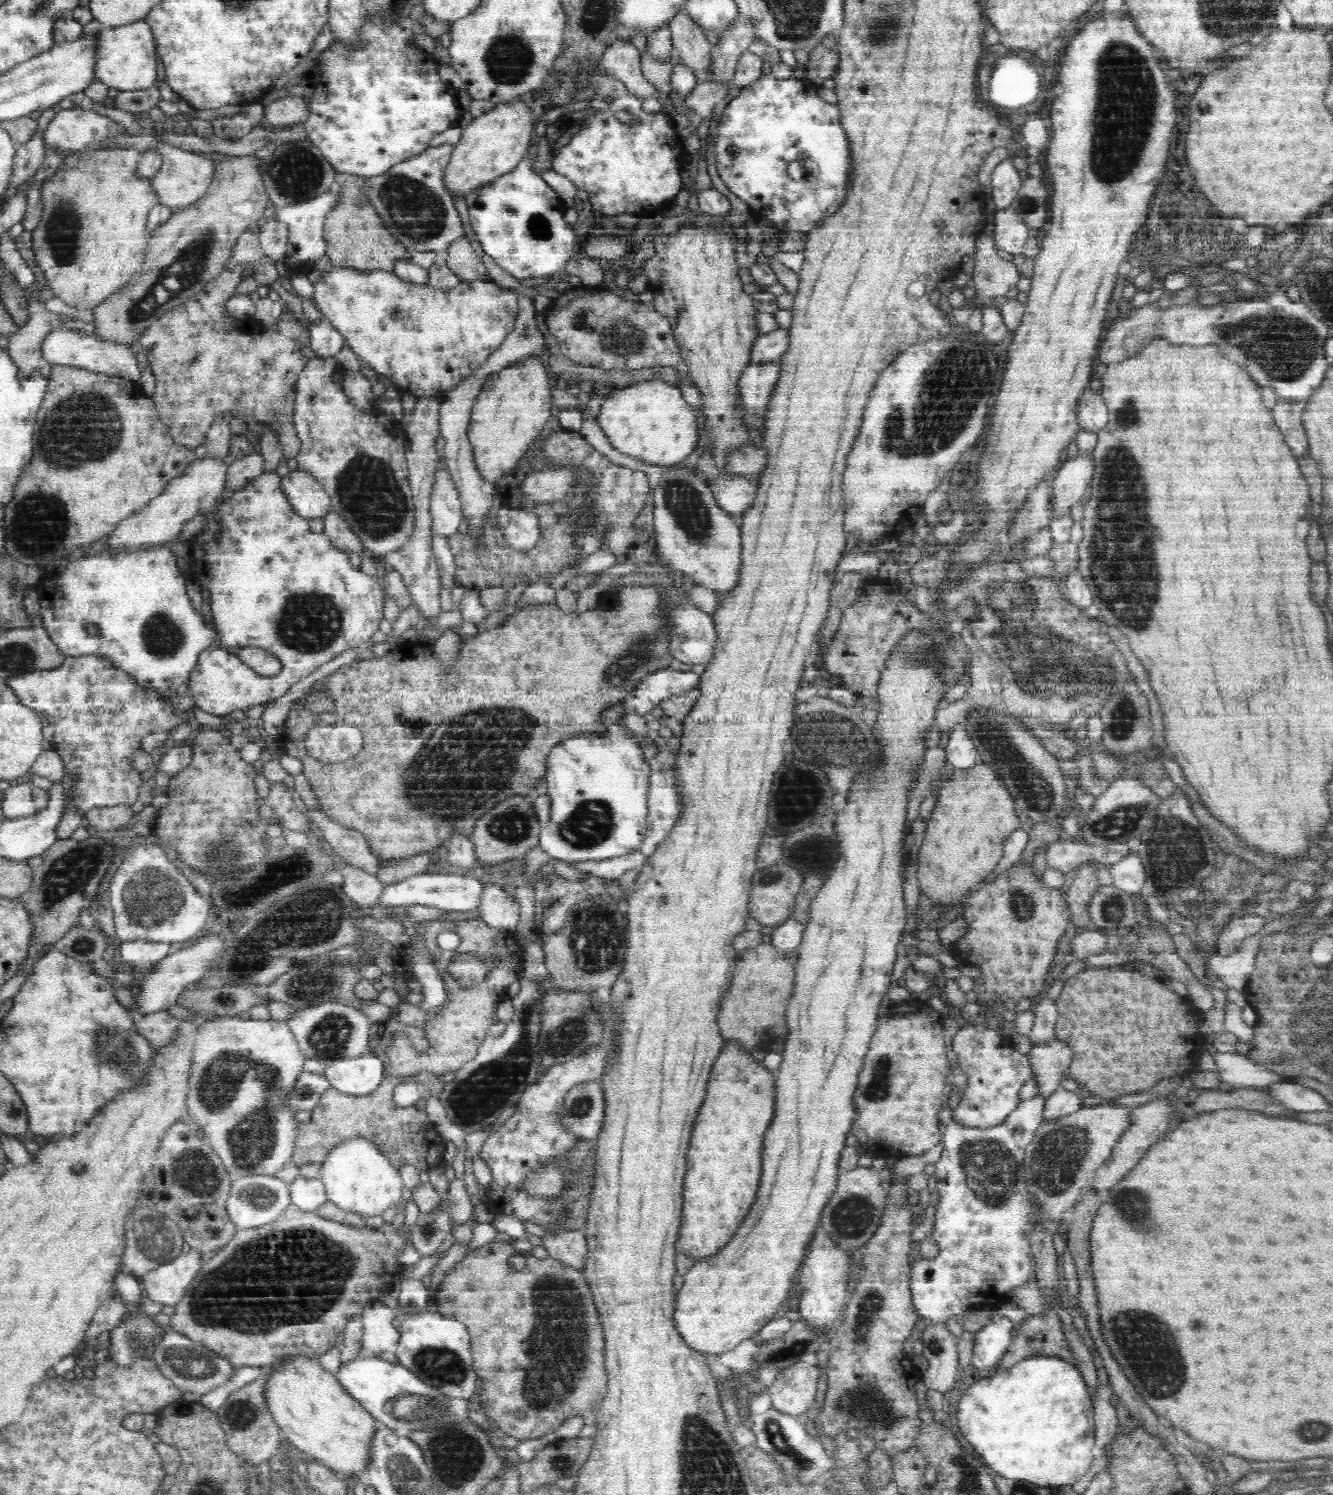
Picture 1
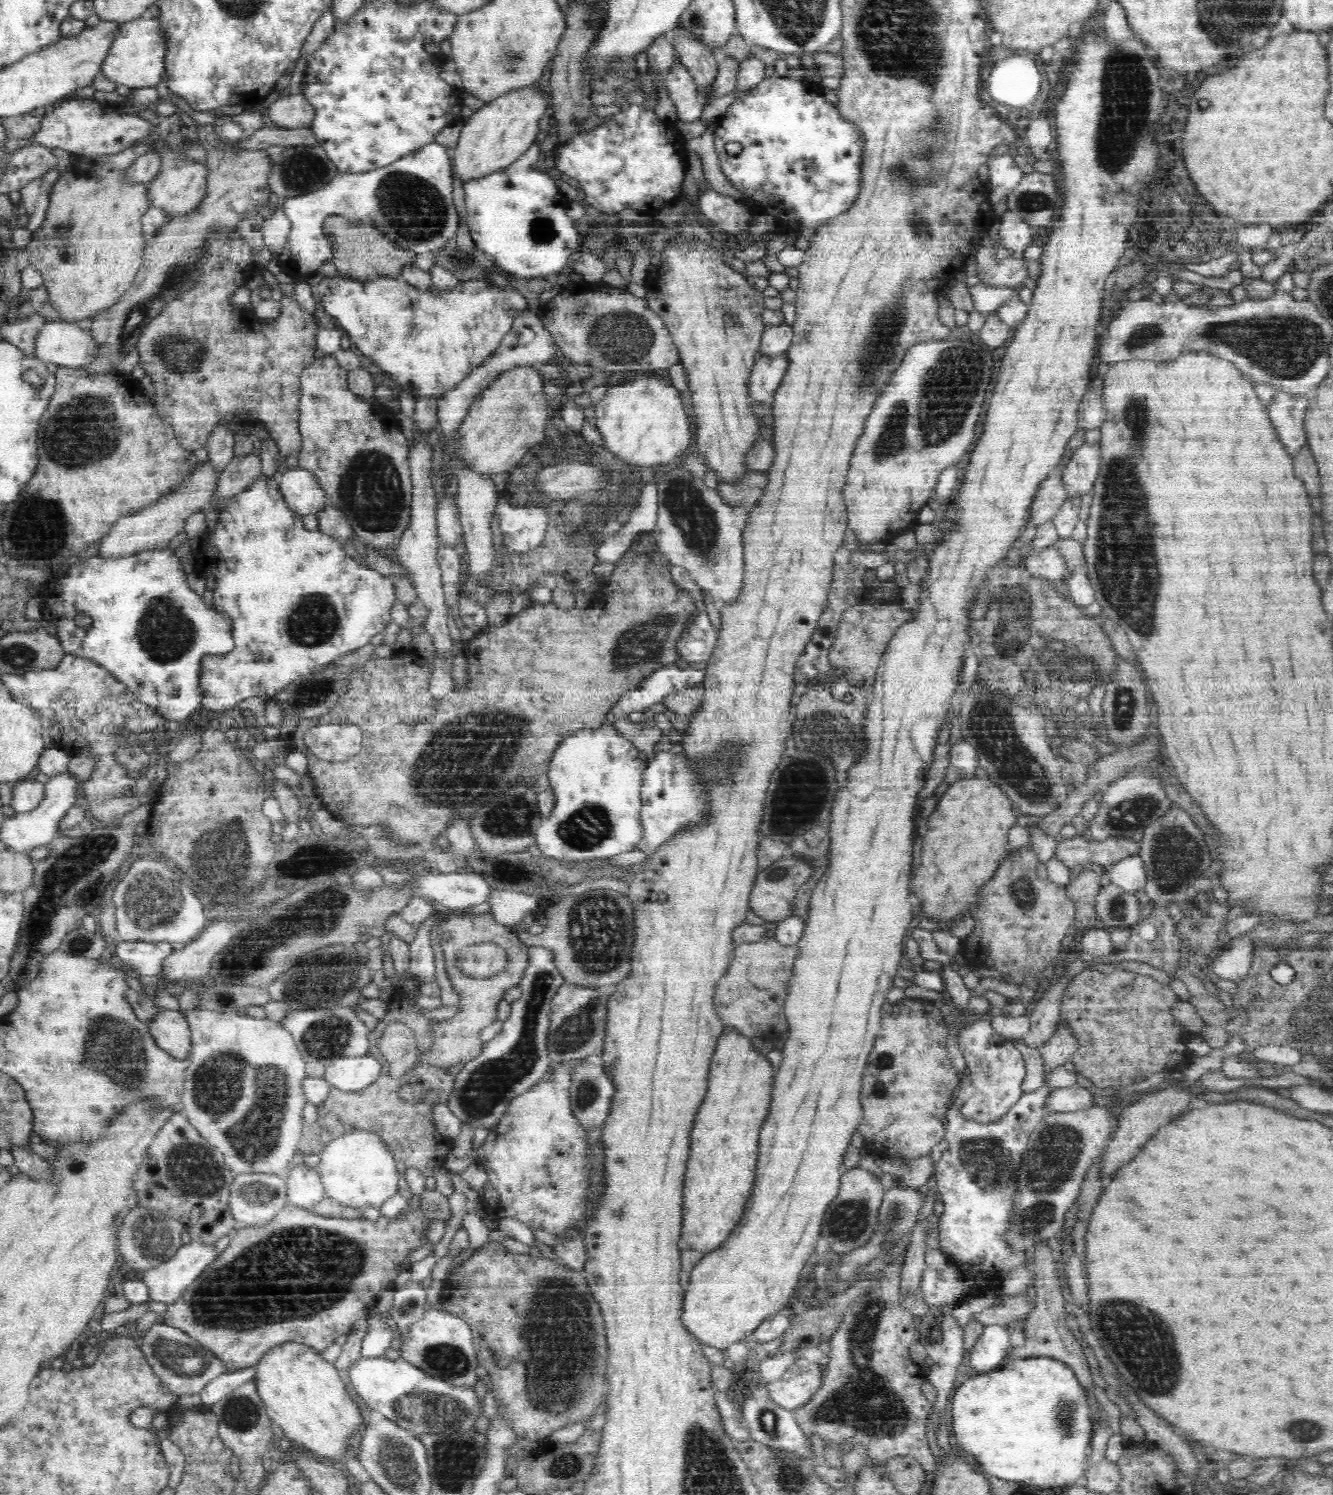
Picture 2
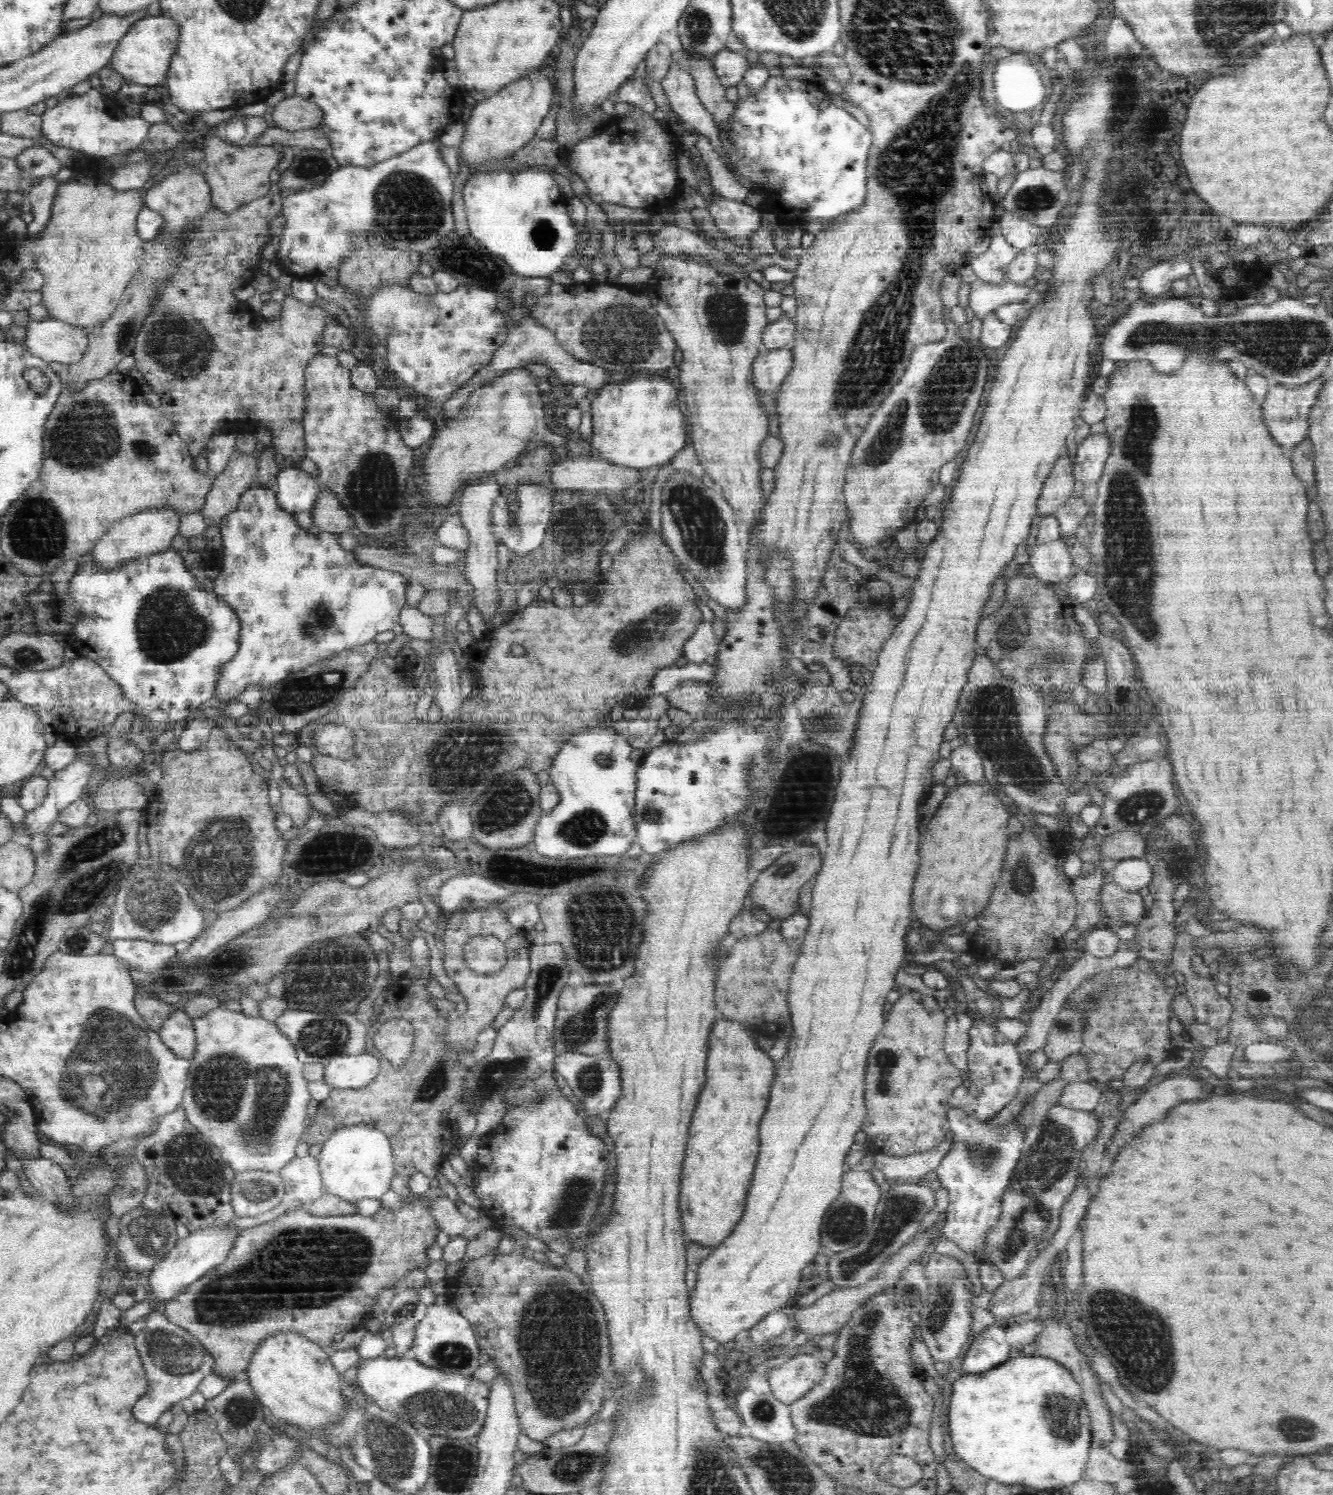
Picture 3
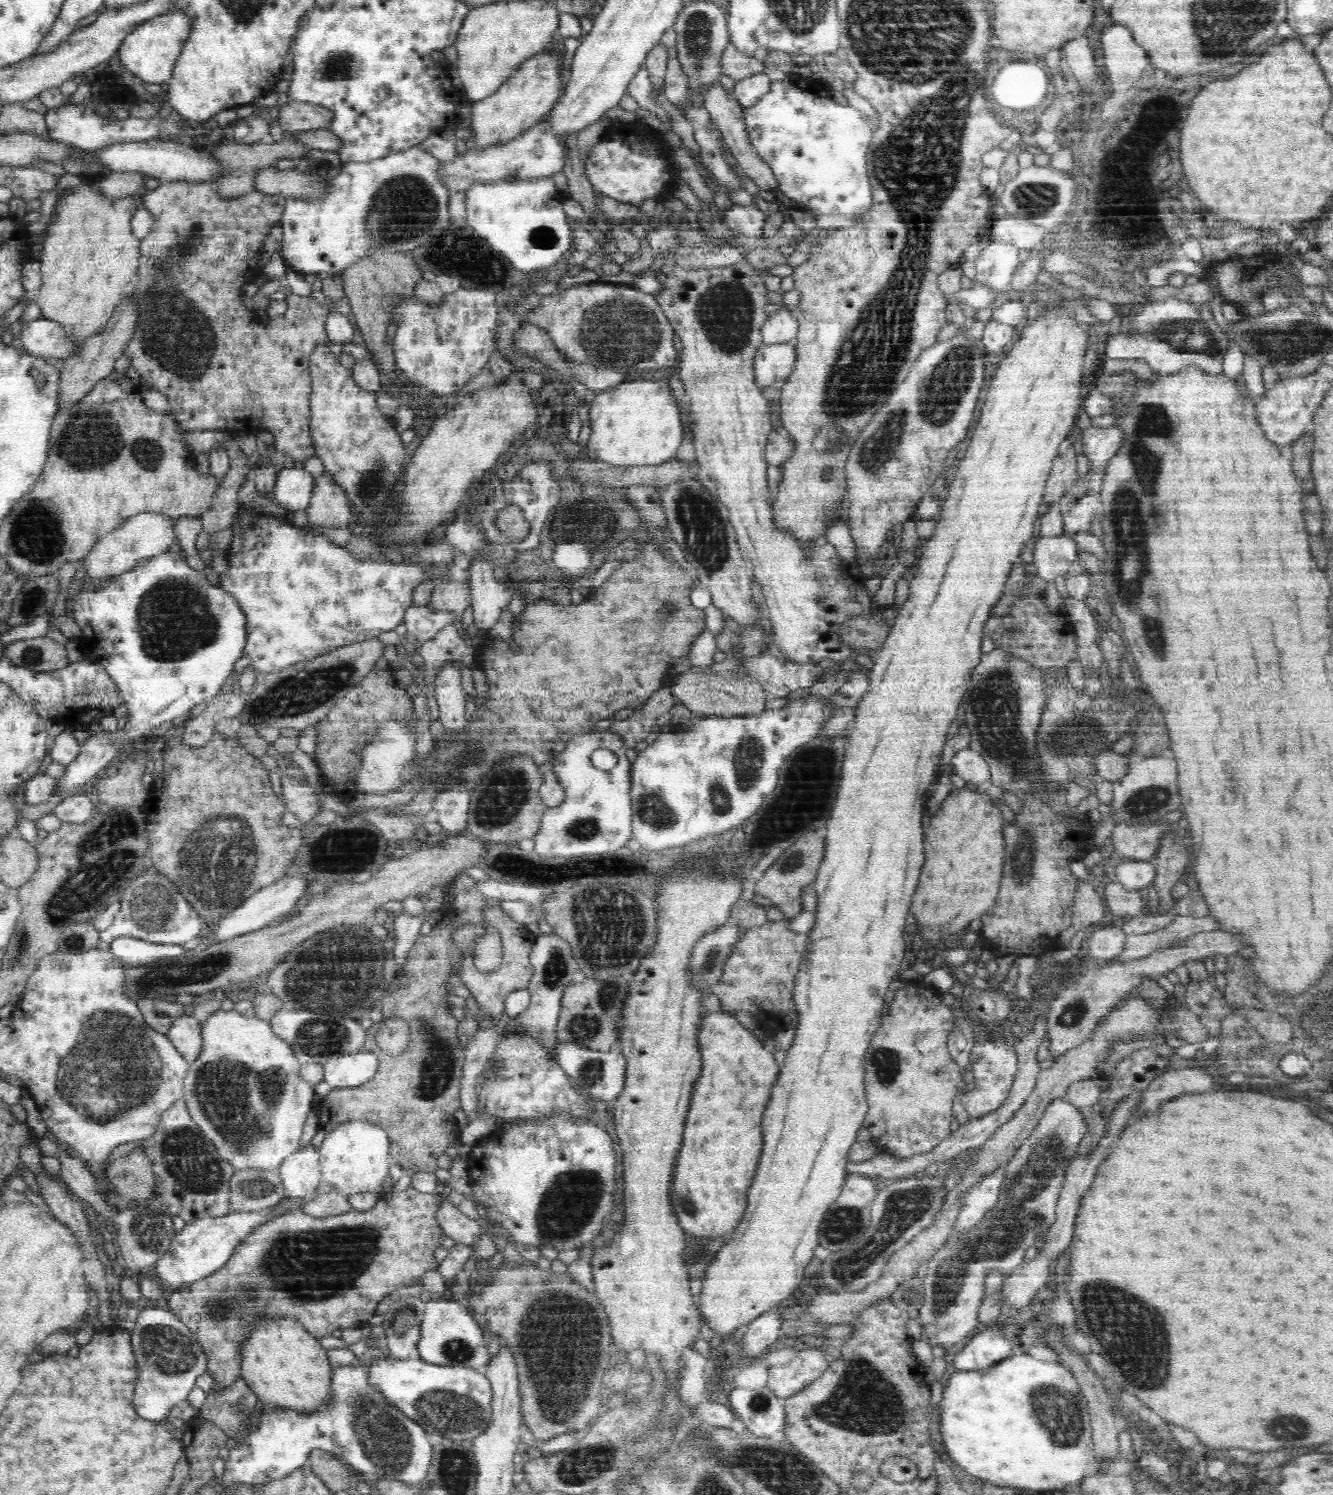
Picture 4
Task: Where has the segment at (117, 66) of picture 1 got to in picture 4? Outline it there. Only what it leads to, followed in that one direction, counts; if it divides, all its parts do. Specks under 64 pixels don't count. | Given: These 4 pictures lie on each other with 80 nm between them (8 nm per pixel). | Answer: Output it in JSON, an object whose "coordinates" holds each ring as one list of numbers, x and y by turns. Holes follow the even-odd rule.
{"coordinates":[[184,11,162,13,154,18,139,23,137,28,126,38,117,51,122,67,126,68,135,77,146,83,161,84,172,79,176,60,182,54,184,44,193,31,192,16]]}

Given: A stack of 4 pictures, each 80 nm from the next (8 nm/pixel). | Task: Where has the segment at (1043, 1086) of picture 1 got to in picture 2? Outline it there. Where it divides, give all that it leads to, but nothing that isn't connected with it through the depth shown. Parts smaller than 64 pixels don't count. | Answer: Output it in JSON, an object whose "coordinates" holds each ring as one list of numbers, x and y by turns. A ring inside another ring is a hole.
{"coordinates":[[1062,1020,1052,1038,1037,1048,1044,1059,1045,1074,1063,1065,1069,1067,1070,1059,1079,1047,1078,1041]]}

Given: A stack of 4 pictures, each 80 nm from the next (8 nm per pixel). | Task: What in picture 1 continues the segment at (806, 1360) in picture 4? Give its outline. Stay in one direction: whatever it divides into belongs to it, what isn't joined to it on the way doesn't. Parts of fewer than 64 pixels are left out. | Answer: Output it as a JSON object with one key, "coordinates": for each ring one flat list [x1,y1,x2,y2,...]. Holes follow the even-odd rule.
{"coordinates":[[798,1362,781,1371,772,1385,764,1390,771,1396,772,1406,799,1417,815,1404,818,1380,820,1371,816,1365]]}

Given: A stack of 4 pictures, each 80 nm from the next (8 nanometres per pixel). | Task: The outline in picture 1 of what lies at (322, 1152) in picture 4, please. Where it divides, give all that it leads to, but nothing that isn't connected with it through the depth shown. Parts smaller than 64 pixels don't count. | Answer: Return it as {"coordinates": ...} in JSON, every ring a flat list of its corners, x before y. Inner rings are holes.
{"coordinates":[[352,1137,340,1145,334,1145,322,1162,319,1177,332,1203,361,1214,362,1218,382,1216,390,1206,394,1208,405,1202,408,1195,401,1174,371,1138]]}

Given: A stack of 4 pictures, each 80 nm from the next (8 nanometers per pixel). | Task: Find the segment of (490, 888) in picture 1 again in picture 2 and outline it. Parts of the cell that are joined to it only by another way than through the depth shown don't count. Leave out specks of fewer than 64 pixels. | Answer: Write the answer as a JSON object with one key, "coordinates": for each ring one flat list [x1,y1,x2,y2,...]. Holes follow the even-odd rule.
{"coordinates":[[492,889,489,903,496,924,516,928,530,910,539,910,543,902,540,895]]}

